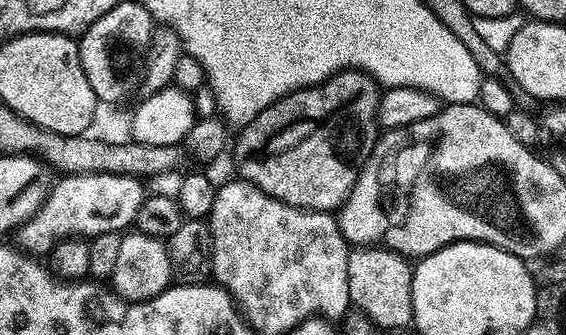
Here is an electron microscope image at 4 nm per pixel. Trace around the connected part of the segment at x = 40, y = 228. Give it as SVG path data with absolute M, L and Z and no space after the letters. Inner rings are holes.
M108 172L64 175L54 183L50 195L37 214L18 229L18 243L28 253L47 254L58 240L66 236L90 238L106 232L122 233L134 225L135 216L143 206L143 184L144 181L138 176Z

